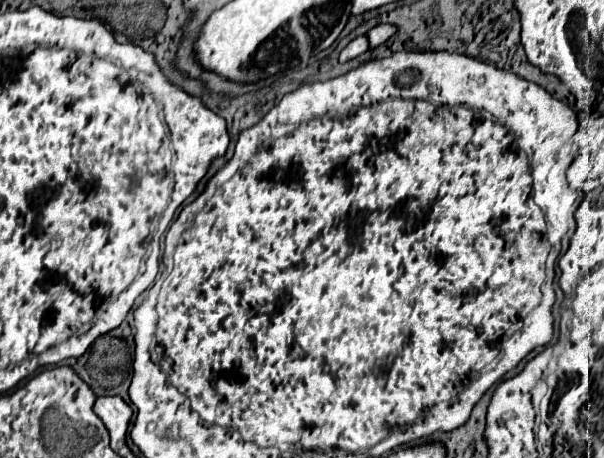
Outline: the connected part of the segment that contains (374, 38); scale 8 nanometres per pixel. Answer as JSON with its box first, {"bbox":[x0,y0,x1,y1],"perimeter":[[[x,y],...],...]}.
{"bbox":[366,25,396,49],"perimeter":[[[376,25],[366,33],[366,39],[370,43],[370,49],[376,49],[378,45],[382,45],[386,39],[390,39],[396,33],[394,25]]]}

